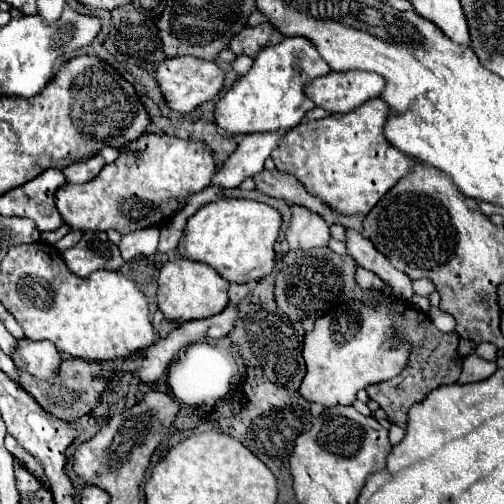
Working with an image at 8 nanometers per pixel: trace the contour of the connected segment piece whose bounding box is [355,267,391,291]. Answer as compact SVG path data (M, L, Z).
M357 267L355 272L355 279L358 285L361 285L362 289L379 289L379 291L391 291L391 285L385 283L381 277L377 277L375 273L363 269L363 267Z

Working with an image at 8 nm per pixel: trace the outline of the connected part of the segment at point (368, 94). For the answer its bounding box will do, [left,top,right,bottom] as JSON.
[305,73,385,113]

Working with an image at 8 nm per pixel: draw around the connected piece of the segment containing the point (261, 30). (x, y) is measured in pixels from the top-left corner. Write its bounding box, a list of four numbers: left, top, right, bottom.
[229,23,283,59]

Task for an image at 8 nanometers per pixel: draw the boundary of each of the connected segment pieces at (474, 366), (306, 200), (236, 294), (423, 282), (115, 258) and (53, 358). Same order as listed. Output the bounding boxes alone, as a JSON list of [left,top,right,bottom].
[[457,353,497,383],[253,169,335,215],[227,283,247,305],[413,278,435,297],[63,231,123,277],[11,337,61,379]]

